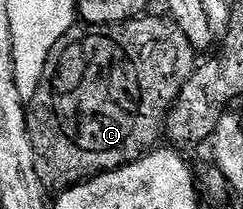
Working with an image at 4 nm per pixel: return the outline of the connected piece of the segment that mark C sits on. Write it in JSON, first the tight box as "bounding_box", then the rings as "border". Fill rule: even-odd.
{"bounding_box":[27,17,197,192],"border":[[[147,17],[117,22],[113,26],[76,24],[52,48],[45,72],[30,95],[27,116],[27,130],[31,133],[33,156],[37,160],[37,176],[48,191],[62,192],[98,174],[120,170],[151,153],[158,143],[155,141],[164,137],[168,112],[179,99],[189,76],[197,73],[197,51],[170,17]]]}

